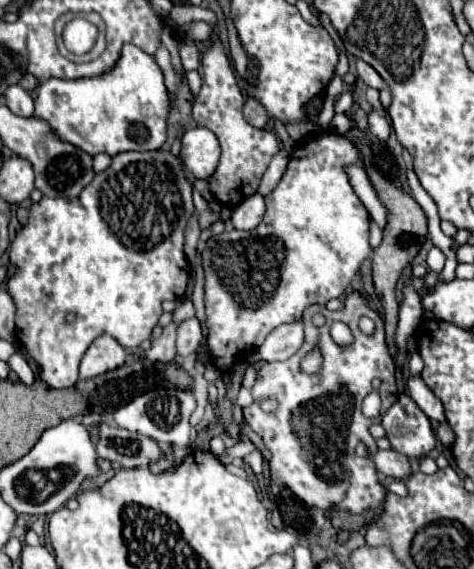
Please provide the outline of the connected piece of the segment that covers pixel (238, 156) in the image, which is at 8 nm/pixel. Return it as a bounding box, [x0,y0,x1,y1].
[193,39,281,205]

